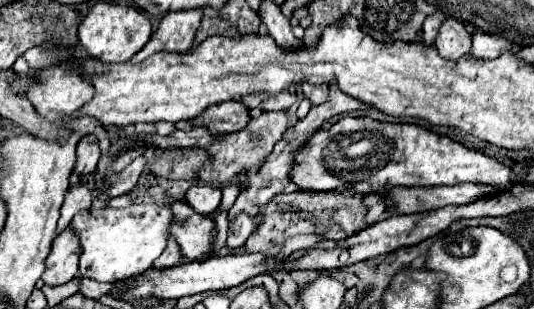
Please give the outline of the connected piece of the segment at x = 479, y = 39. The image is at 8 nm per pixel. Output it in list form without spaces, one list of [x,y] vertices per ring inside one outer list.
[[[473,33],[473,57],[495,59],[503,49],[517,49],[517,45],[505,37],[495,37],[487,33]]]

